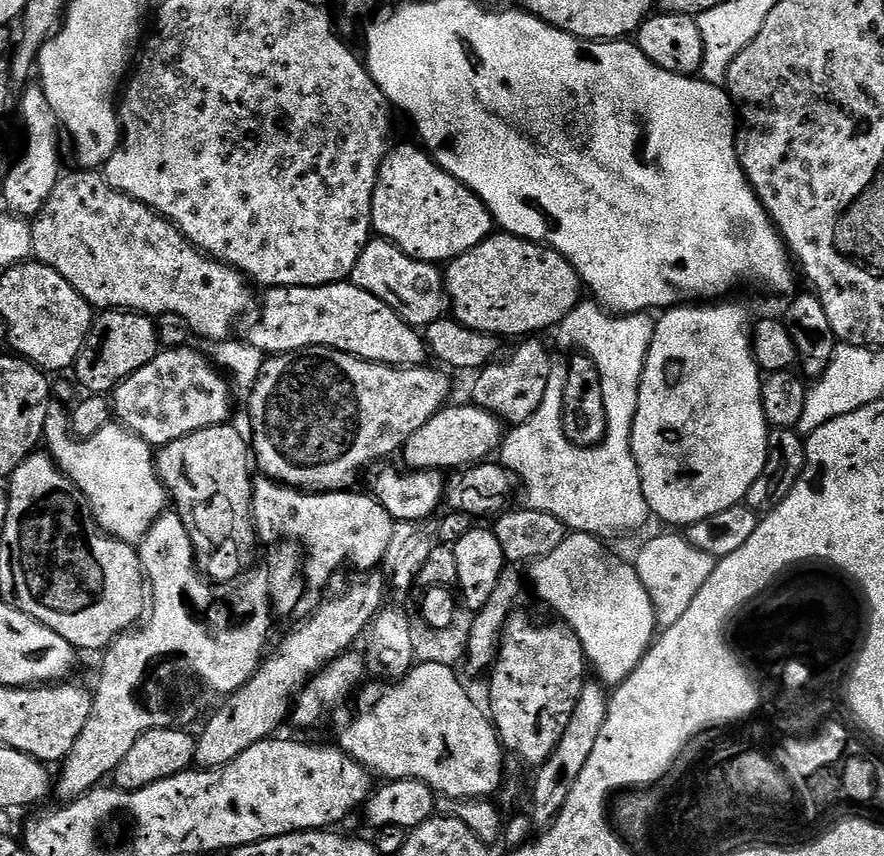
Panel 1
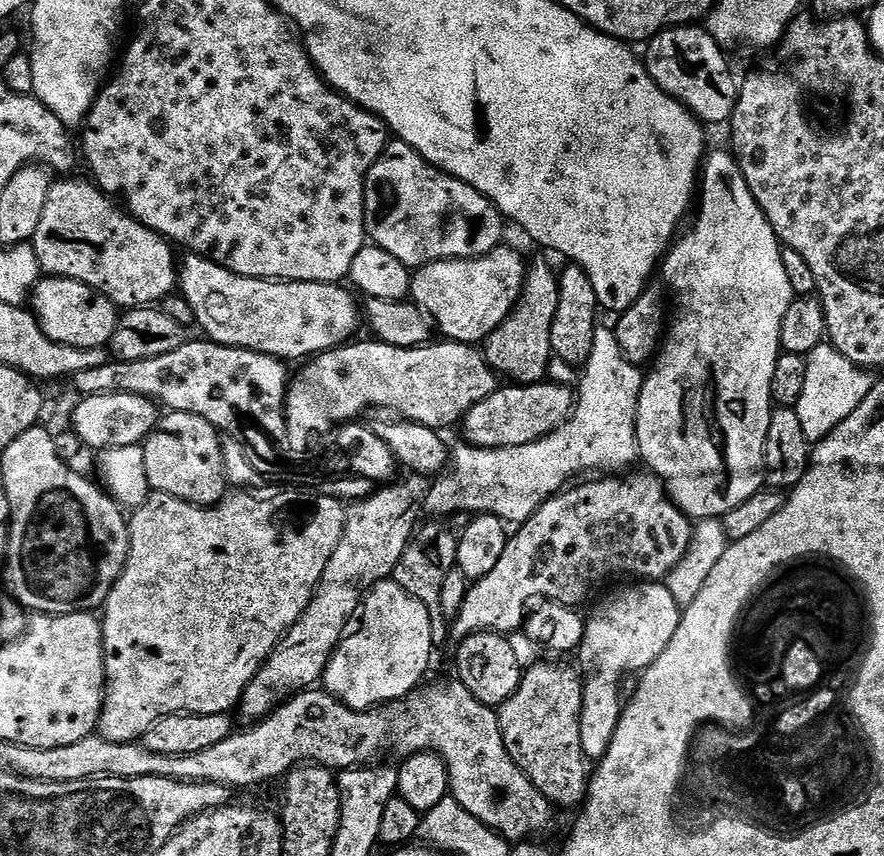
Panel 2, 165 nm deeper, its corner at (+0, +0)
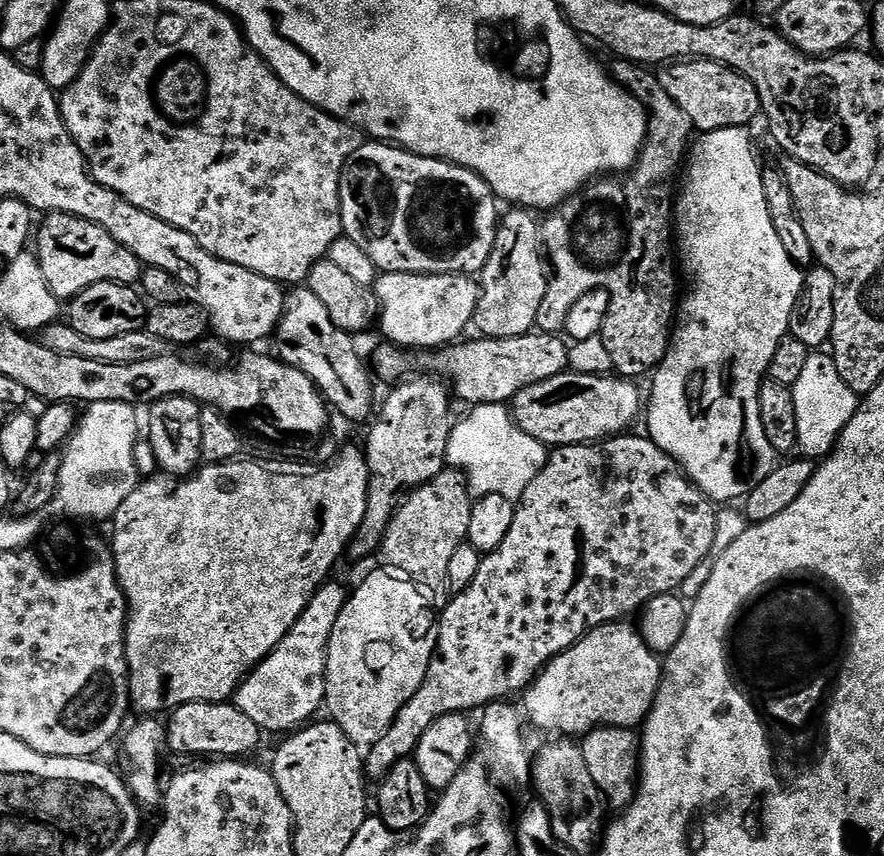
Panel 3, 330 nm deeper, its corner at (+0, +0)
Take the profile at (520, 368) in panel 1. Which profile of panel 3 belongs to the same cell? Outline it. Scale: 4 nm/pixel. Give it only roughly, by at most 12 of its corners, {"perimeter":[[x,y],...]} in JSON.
{"perimeter":[[503,213],[474,328],[489,340],[536,328],[548,274],[539,219]]}

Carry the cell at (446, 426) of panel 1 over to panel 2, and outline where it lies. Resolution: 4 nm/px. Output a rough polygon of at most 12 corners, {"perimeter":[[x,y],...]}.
{"perimeter":[[564,384],[497,387],[462,417],[475,448],[526,446],[571,416]]}

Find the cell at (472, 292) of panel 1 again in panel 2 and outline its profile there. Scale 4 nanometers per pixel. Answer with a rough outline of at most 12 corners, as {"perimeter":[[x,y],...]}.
{"perimeter":[[507,246],[415,269],[410,299],[476,346],[520,301]]}

